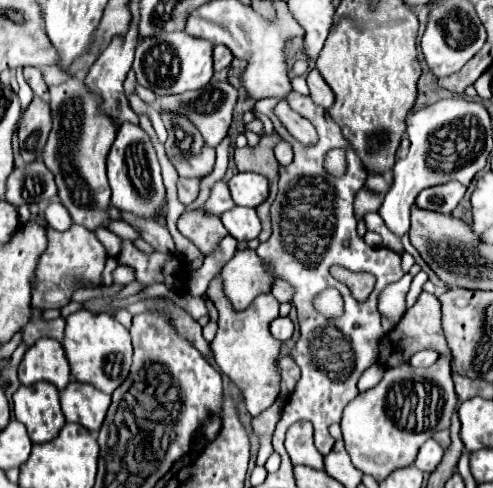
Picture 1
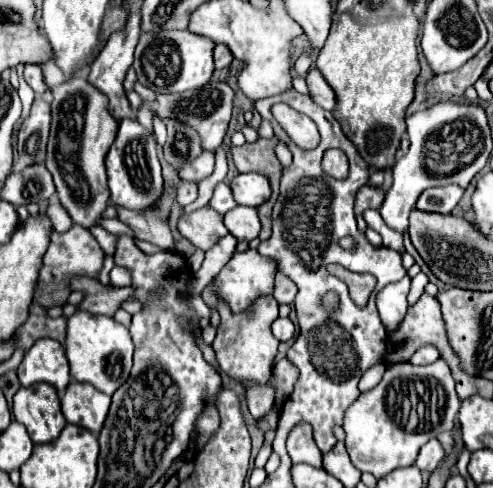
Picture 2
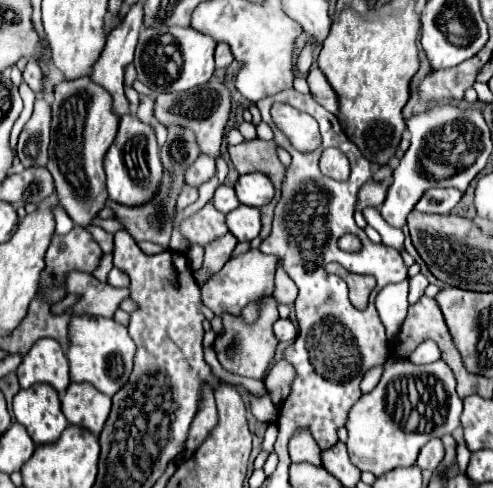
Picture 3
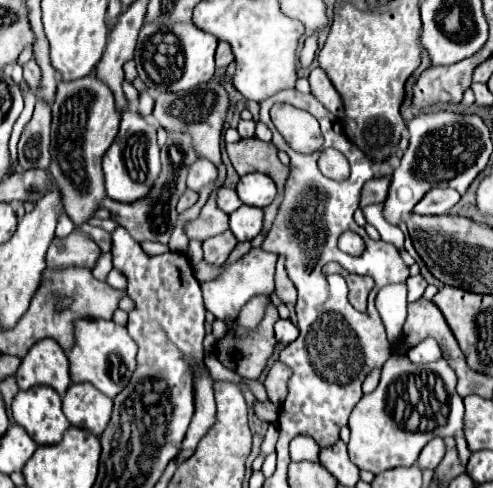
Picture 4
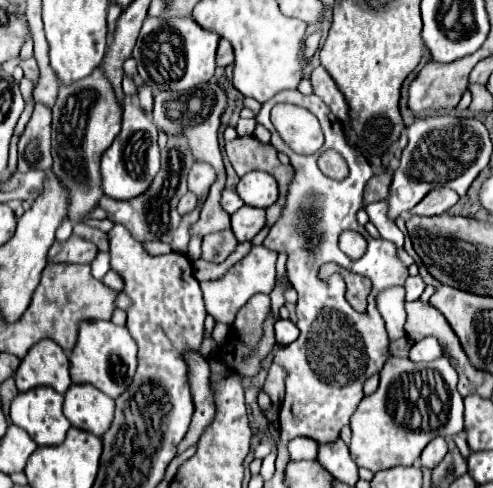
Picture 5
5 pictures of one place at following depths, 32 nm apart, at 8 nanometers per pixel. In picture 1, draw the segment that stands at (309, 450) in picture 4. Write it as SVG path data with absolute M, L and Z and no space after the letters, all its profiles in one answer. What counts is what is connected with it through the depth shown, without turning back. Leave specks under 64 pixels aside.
M296 422L288 428L286 436L286 450L294 466L304 464L316 470L324 470L322 454L316 450L312 440L312 424L310 422Z

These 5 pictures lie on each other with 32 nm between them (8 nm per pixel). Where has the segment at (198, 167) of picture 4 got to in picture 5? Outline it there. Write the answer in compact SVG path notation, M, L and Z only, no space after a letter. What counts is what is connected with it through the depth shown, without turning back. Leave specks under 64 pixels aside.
M194 162L194 166L190 168L190 174L188 174L188 190L194 192L198 198L202 198L204 194L208 194L214 180L216 180L216 172L210 164Z

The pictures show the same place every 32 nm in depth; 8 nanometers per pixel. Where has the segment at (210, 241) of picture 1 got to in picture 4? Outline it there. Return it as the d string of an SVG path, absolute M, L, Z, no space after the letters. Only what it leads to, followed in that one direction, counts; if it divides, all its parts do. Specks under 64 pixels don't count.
M212 192L206 206L200 210L198 218L184 224L184 232L190 240L204 242L228 230L228 216L216 208L216 192Z

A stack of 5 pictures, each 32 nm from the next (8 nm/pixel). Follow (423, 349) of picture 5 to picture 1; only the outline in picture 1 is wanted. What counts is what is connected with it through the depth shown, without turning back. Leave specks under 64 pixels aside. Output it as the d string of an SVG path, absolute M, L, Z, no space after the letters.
M422 350L422 352L418 352L418 354L412 356L410 364L412 364L414 368L428 368L428 366L432 366L436 360L438 360L438 354L436 354L436 352L432 352L432 350Z

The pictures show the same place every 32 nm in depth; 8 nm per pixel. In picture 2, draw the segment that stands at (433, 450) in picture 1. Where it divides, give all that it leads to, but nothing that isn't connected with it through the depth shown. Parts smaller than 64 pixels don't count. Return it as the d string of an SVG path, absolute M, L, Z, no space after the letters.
M436 438L428 440L422 448L420 448L420 454L416 458L416 466L420 470L428 470L428 472L434 472L438 468L438 464L444 460L446 452L444 448L440 446L440 442Z

